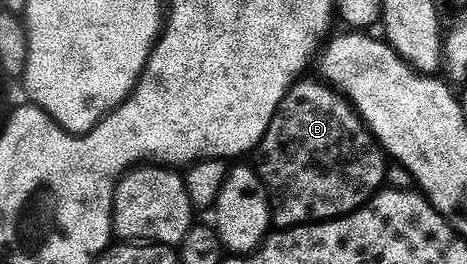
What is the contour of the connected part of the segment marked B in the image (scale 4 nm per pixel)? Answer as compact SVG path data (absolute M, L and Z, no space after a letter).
M299 80L290 87L256 151L258 177L272 199L272 222L278 228L329 222L331 218L351 214L383 189L382 181L386 178L387 155L366 123L358 117L358 111L333 89L317 81L306 81Z

